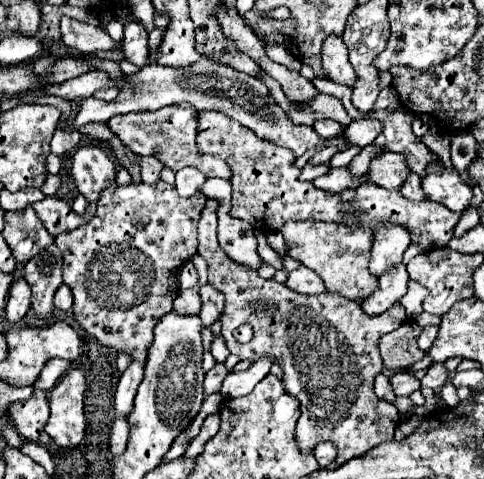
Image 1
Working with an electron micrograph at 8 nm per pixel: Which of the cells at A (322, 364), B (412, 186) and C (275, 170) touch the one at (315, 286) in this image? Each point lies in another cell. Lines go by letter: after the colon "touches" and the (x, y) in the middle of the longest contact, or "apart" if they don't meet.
A: touches (303, 293)
B: apart
C: apart

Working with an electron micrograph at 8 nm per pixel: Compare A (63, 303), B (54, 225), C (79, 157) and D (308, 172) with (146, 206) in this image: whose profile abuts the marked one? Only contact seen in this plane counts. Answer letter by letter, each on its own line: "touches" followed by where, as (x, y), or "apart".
A: touches (71, 294)
B: touches (83, 223)
C: touches (104, 189)
D: apart

